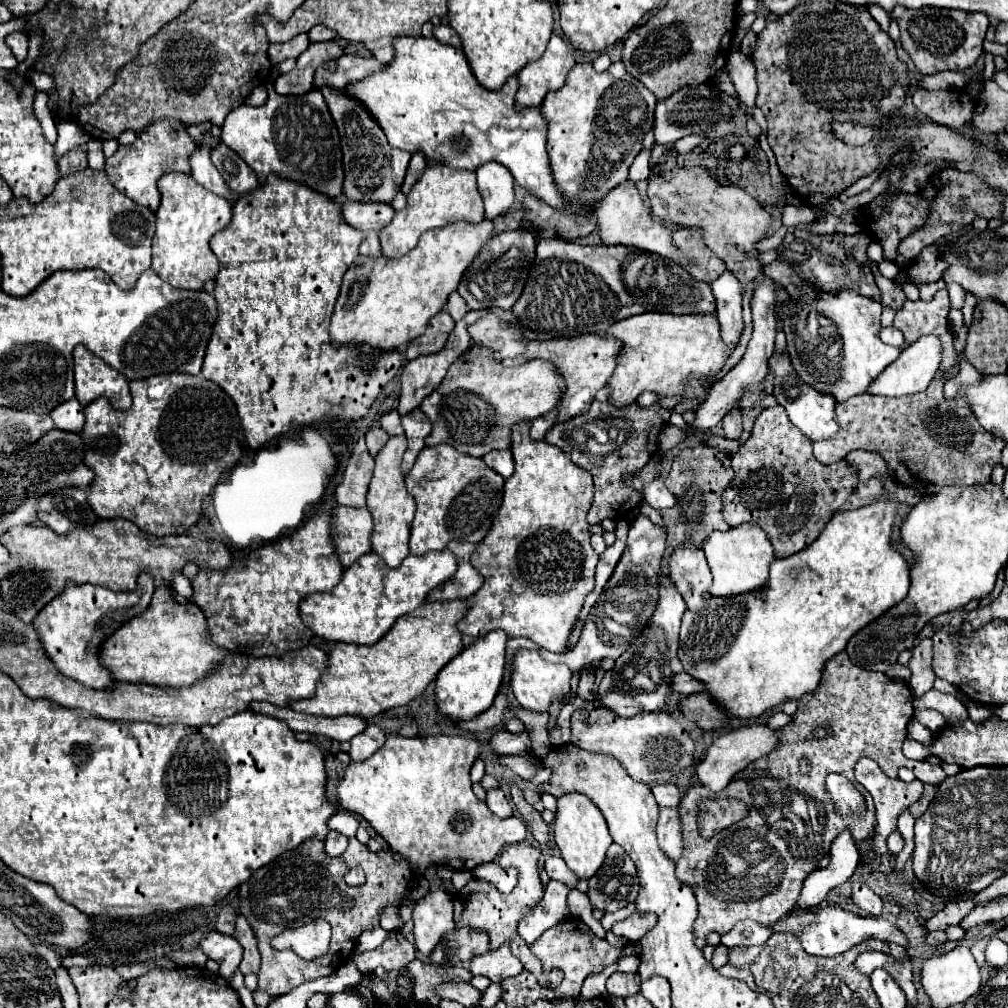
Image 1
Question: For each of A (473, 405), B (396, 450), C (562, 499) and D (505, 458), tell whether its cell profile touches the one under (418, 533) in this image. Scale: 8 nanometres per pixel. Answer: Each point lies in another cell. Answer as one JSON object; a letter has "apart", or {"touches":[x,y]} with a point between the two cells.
{"A":{"touches":[455,448]},"B":{"touches":[414,512]},"C":{"touches":[495,515]},"D":{"touches":[493,469]}}

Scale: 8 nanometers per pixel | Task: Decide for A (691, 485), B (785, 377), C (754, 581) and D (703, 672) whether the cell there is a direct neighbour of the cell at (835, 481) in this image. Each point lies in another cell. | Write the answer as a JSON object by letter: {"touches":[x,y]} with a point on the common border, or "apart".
{"A":{"touches":[723,493]},"B":{"touches":[794,424]},"C":{"touches":[763,532]},"D":{"touches":[814,540]}}

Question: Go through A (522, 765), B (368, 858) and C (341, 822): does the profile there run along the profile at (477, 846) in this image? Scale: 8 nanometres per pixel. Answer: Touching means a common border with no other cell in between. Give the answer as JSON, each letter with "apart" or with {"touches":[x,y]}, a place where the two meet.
{"A":"apart","B":{"touches":[409,865]},"C":{"touches":[348,811]}}

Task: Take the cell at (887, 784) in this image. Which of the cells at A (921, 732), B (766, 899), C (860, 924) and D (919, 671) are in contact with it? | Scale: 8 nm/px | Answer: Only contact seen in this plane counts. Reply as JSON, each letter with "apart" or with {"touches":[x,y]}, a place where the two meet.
{"A":"apart","B":{"touches":[865,789]},"C":"apart","D":"apart"}

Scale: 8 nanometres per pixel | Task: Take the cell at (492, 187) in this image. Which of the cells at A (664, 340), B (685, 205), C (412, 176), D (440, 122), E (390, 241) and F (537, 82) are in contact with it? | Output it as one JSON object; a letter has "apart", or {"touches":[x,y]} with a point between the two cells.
{"A":"apart","B":"apart","C":"apart","D":{"touches":[497,162]},"E":{"touches":[480,194]},"F":"apart"}

